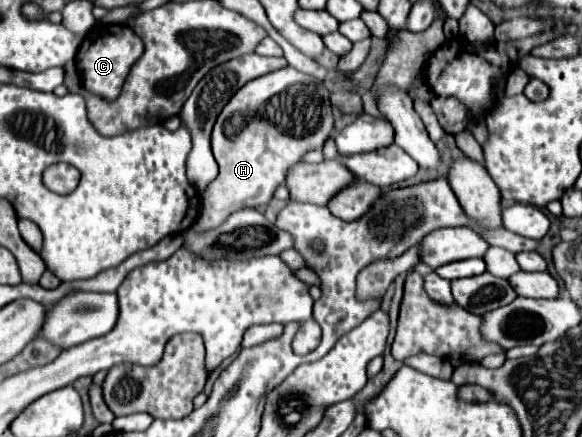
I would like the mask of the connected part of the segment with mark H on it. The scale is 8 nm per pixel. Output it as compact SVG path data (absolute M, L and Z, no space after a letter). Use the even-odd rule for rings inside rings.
M287 66L247 82L243 88L235 92L229 104L225 104L213 126L211 148L219 164L219 176L201 194L201 214L193 224L193 230L205 232L205 228L217 228L217 224L223 224L229 218L229 214L245 206L257 208L261 204L269 204L275 188L285 180L287 170L295 162L299 162L305 156L305 152L323 148L331 132L333 108L329 102L329 90L319 78ZM283 92L285 98L279 98L283 100L279 108L285 114L287 128L279 128L277 124L269 122L267 114L263 112L265 104L273 96L283 96ZM237 120L247 122L235 134L233 128Z

